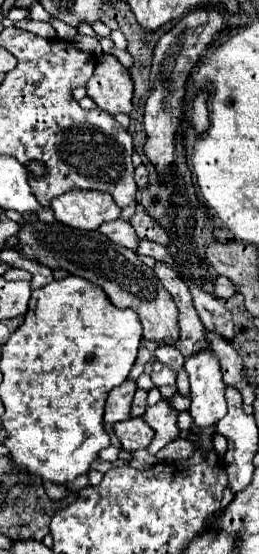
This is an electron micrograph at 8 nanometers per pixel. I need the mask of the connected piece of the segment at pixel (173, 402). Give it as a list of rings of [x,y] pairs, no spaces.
[[[176,392],[172,398],[168,398],[168,404],[176,412],[188,412],[188,408],[190,408],[190,396],[182,396],[180,392]]]

